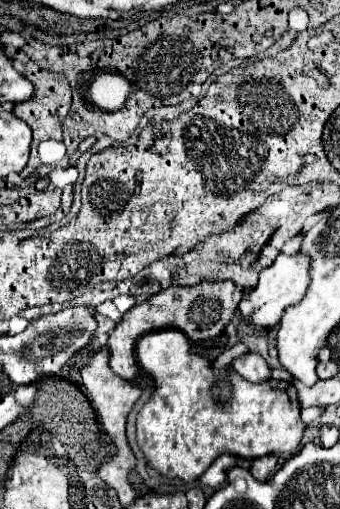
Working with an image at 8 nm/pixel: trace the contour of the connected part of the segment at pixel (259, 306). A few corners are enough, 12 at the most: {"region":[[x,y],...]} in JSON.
{"region":[[279,255],[237,311],[271,329],[309,287],[309,257]]}

